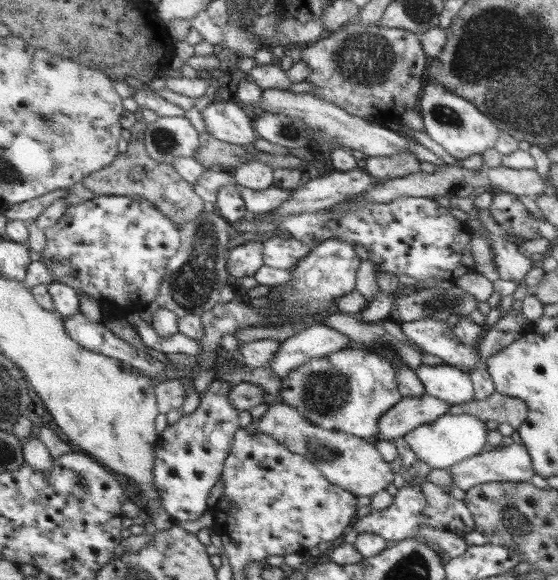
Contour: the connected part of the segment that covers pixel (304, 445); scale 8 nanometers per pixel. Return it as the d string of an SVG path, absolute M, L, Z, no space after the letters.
M283 402L272 404L266 417L255 424L258 431L273 435L294 453L310 459L334 485L342 487L356 497L371 498L394 481L397 464L386 462L375 448L374 441L314 424L296 406Z

